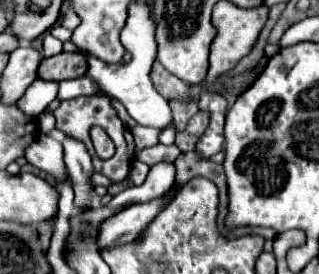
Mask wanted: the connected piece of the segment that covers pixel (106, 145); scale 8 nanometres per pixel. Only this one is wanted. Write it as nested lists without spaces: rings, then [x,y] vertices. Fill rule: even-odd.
[[[98,126],[96,128],[92,128],[92,142],[94,142],[94,148],[96,148],[96,154],[100,156],[100,158],[110,158],[112,154],[114,154],[114,144],[112,144],[112,140],[108,138],[108,134],[106,132],[102,132]]]

